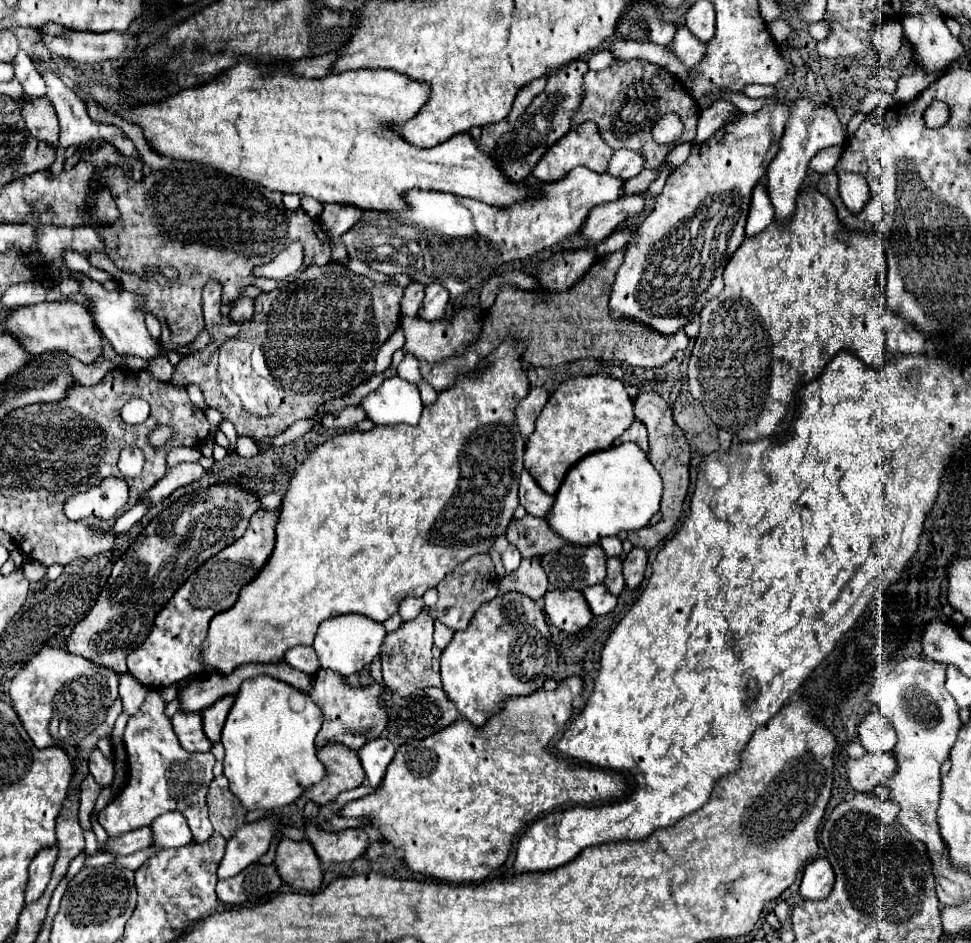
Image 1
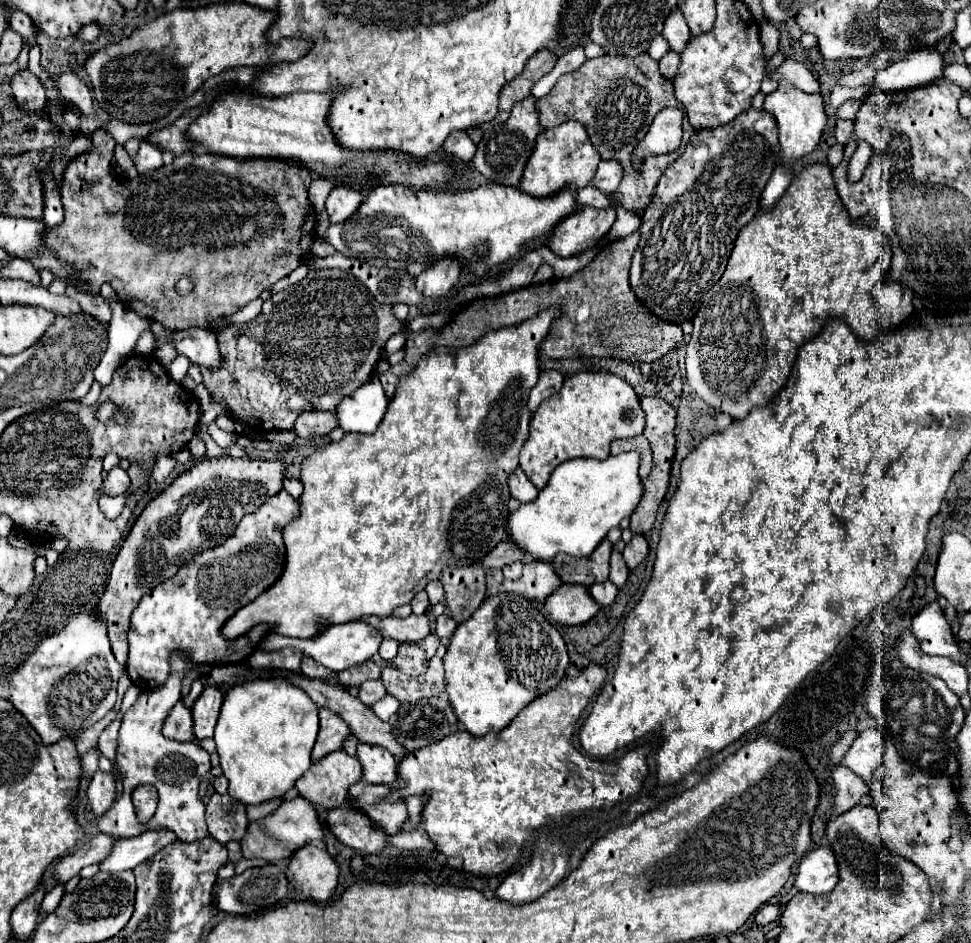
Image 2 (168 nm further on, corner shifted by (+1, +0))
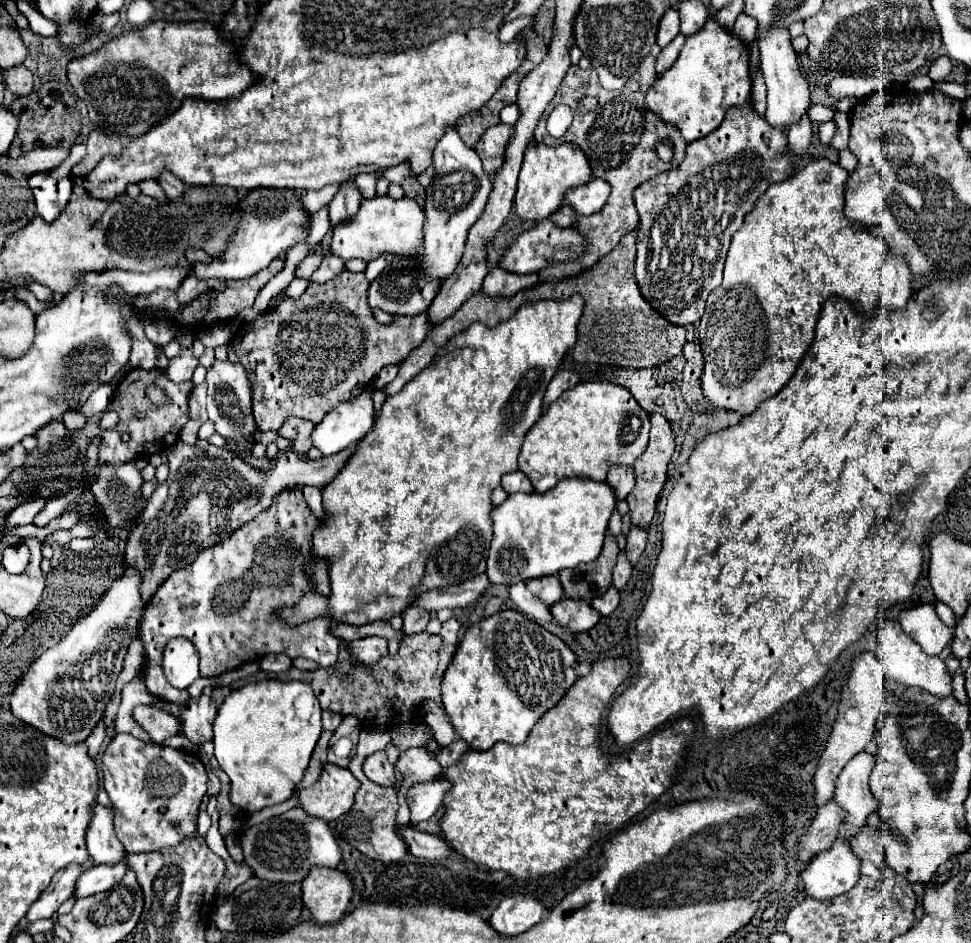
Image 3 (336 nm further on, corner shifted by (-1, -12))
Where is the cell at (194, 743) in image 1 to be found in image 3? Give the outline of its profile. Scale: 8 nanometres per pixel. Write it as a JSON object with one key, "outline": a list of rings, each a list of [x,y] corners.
{"outline":[[[135,706],[133,708],[133,720],[153,738],[153,742],[163,742],[169,736],[179,734],[179,720],[169,714],[163,712],[155,706]]]}

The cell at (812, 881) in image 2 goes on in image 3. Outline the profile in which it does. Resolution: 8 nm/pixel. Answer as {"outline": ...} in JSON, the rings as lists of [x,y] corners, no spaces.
{"outline":[[[837,836],[829,850],[815,856],[801,872],[805,894],[827,900],[849,892],[861,876],[861,860],[851,850],[849,836]]]}

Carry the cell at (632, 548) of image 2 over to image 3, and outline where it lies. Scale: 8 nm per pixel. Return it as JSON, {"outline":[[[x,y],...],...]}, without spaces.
{"outline":[[[631,526],[629,534],[627,534],[627,548],[625,548],[631,564],[637,564],[641,552],[645,550],[645,544],[647,544],[647,532],[639,526]]]}

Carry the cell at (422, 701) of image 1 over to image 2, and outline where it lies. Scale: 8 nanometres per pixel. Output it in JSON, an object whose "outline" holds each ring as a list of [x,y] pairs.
{"outline":[[[421,698],[415,704],[401,704],[389,718],[391,730],[401,746],[417,750],[459,730],[451,704],[443,698]]]}

